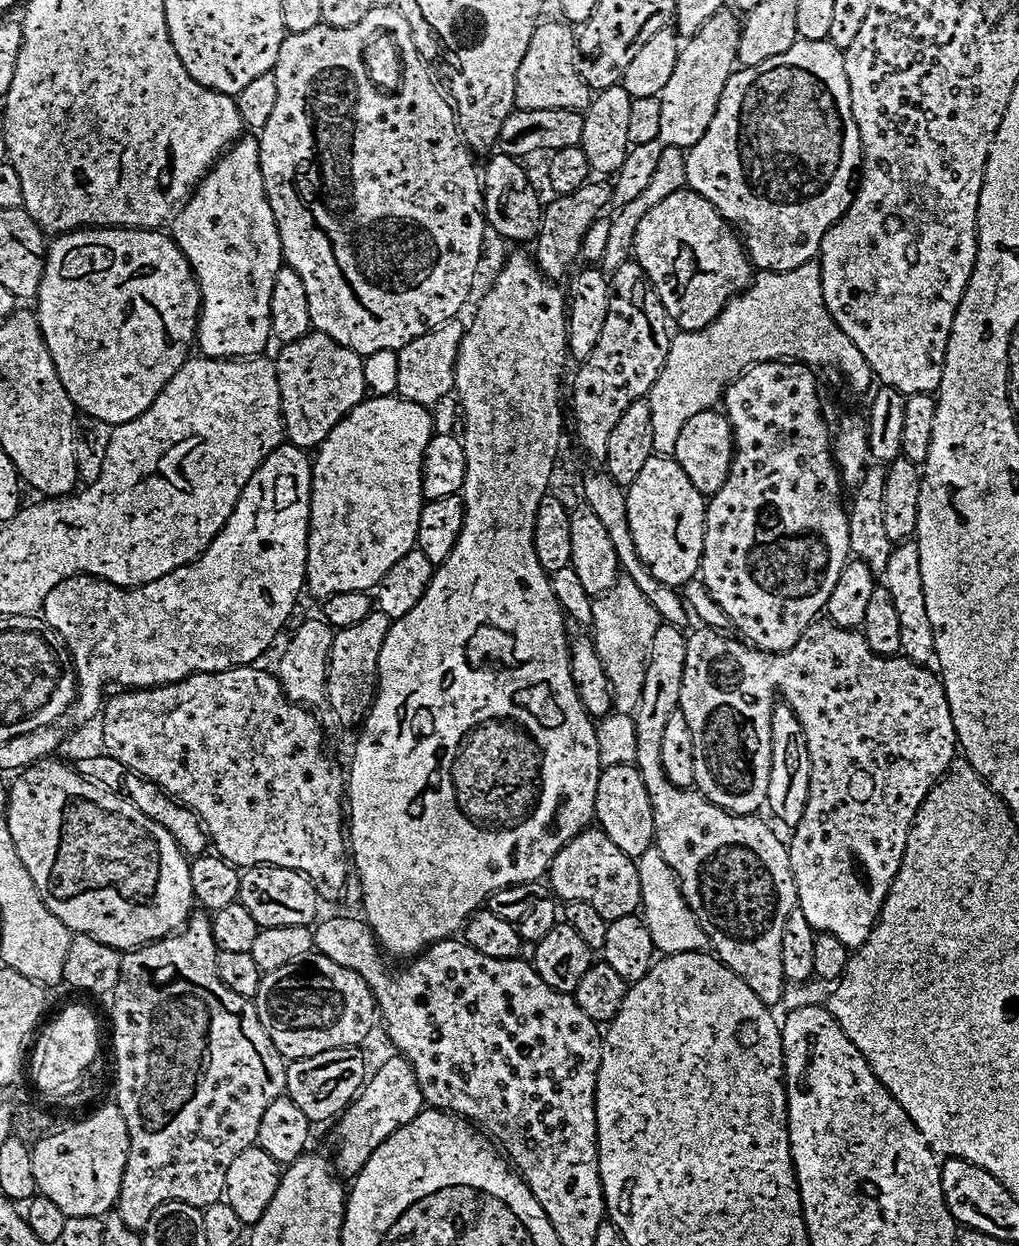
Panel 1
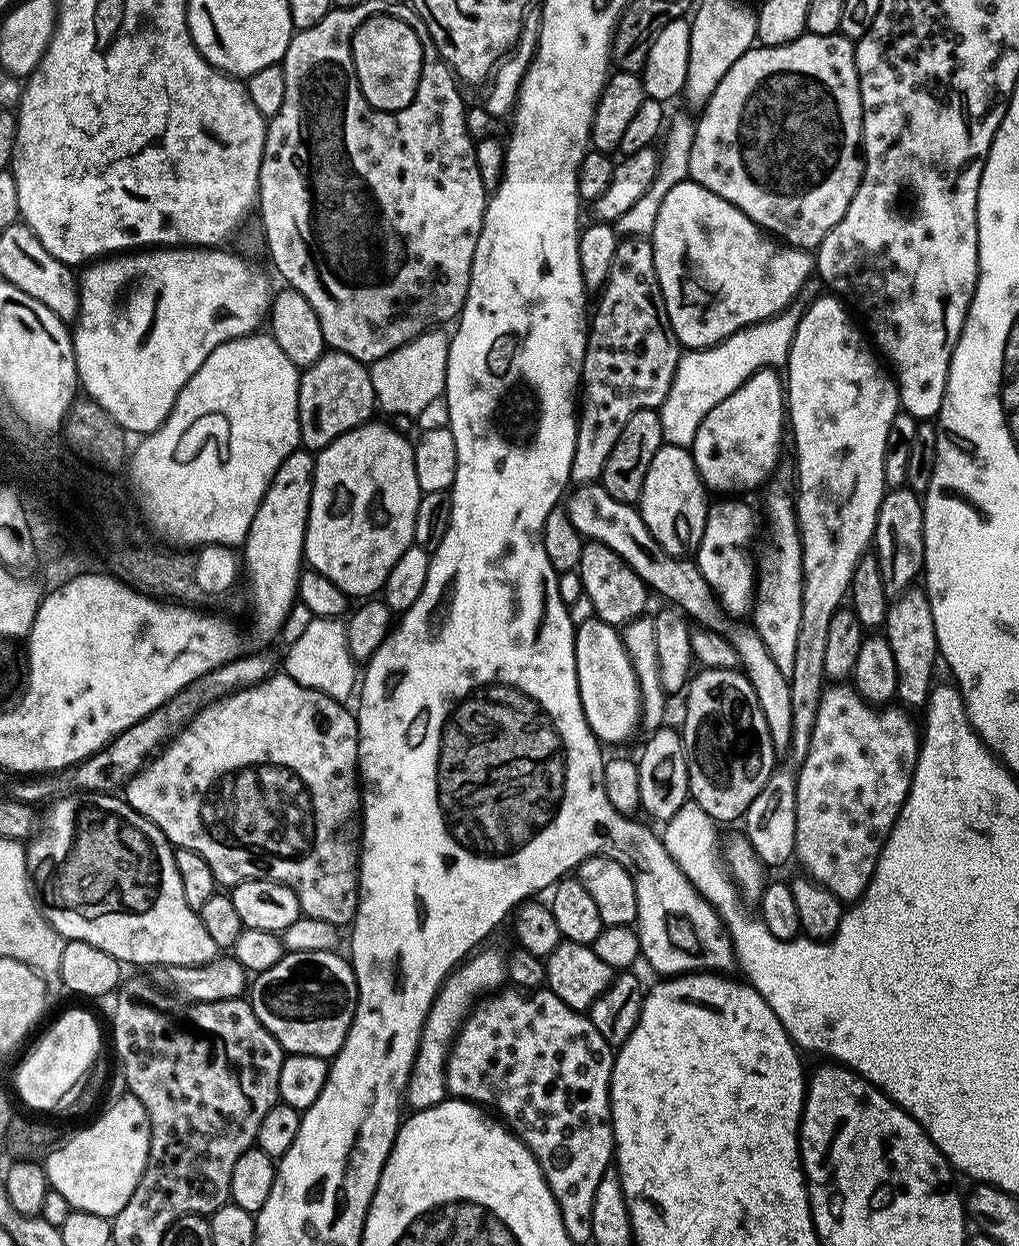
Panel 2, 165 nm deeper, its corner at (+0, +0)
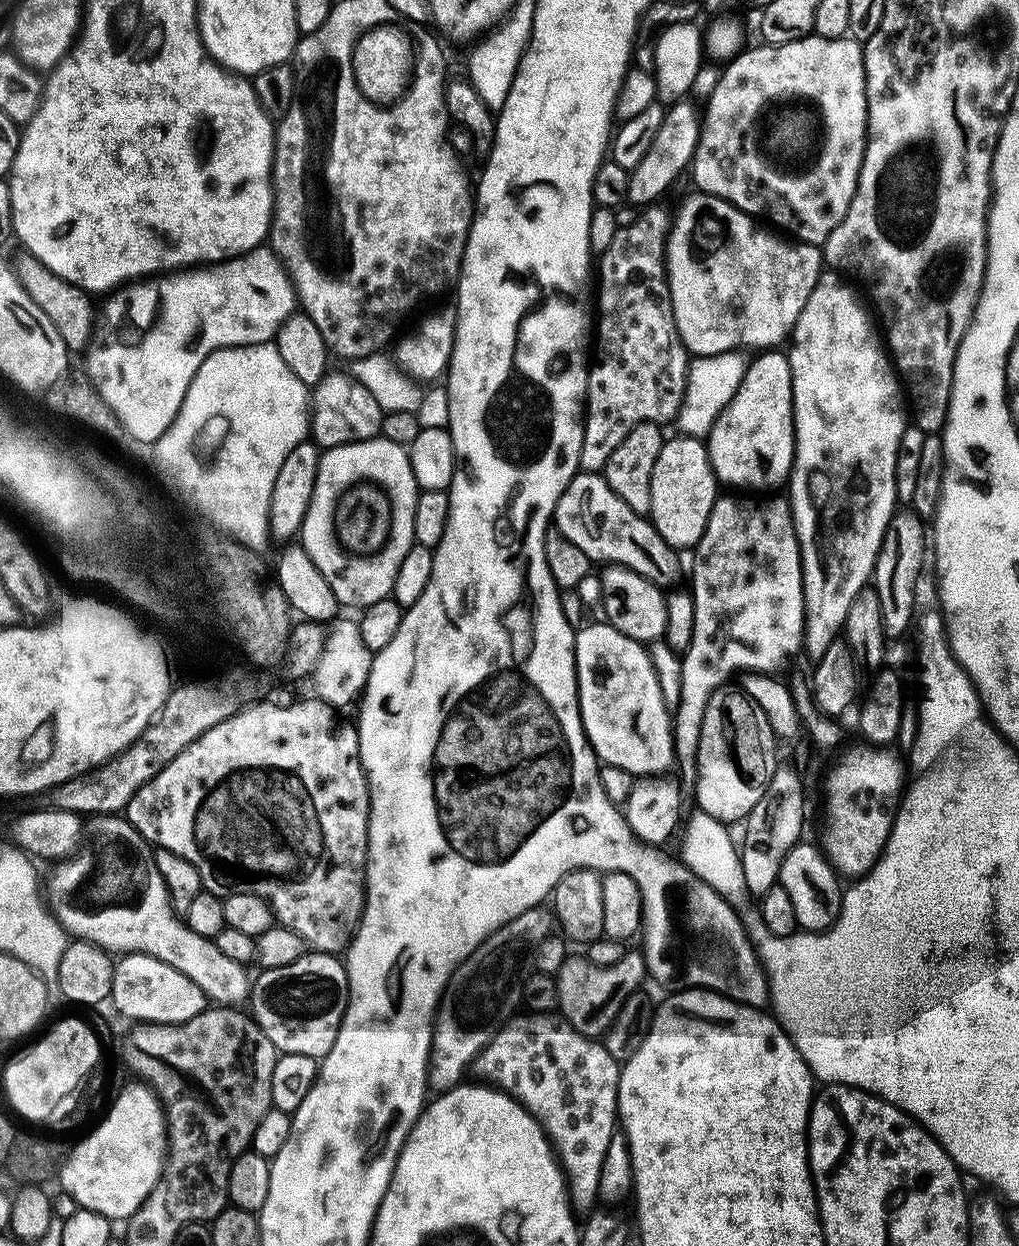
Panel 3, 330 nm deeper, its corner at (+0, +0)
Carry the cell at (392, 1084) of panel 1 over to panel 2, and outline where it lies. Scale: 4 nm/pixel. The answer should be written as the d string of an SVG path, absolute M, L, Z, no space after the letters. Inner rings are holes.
M483 952L476 954L481 954L481 956L473 955L465 959L459 967L449 972L448 979L440 985L439 992L432 999L432 1005L420 1031L416 1061L412 1063L412 1073L408 1076L408 1085L402 1093L407 1107L408 1104L410 1106L409 1109L432 1108L445 1100L448 1083L444 1077L444 1067L448 1065L448 1054L453 1040L460 1032L464 1021L468 1019L468 1014L472 1011L478 998L495 993L503 985L500 983L505 983L506 968L502 960L491 956L488 952Z

